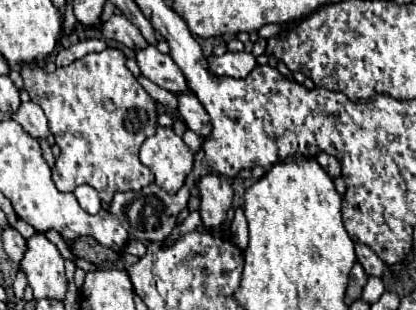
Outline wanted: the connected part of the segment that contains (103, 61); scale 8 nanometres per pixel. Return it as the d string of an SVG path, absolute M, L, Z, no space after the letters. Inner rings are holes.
M105 48L51 74L39 66L25 64L21 68L25 90L43 108L61 148L53 170L57 190L73 192L77 186L89 184L99 190L101 202L109 204L115 192L141 190L153 182L151 170L139 160L139 148L157 130L157 102L145 92L125 62L127 58L121 50Z

